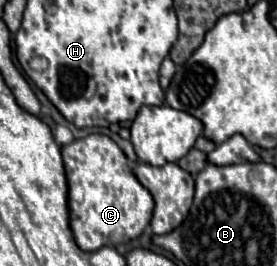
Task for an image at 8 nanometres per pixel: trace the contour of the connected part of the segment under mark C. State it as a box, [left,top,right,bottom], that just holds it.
[62,134,154,250]

